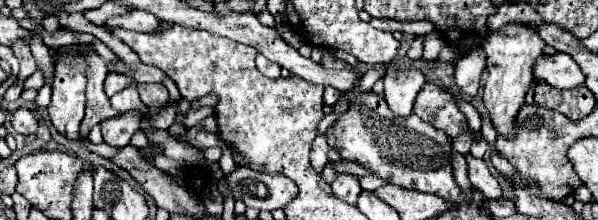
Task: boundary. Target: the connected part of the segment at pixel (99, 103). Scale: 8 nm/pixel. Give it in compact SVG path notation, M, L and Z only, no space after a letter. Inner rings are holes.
M96 55L94 59L90 59L90 71L88 71L88 87L86 87L86 97L88 97L88 103L86 103L86 115L82 119L82 125L80 125L80 135L86 139L90 129L94 125L98 125L102 119L108 119L108 117L114 117L118 115L118 111L114 111L110 107L110 101L108 101L108 95L104 93L104 79L108 75L108 69L104 65L104 61Z

